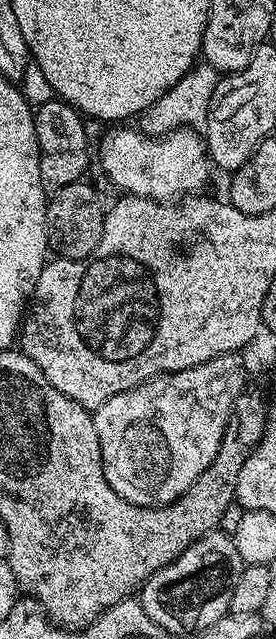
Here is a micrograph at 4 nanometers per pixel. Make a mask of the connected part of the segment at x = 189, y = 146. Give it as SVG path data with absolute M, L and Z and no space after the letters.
M118 125L115 131L110 131L106 136L102 139L102 144L97 144L96 147L96 159L102 162L102 171L107 175L108 178L111 179L112 182L115 183L116 186L119 187L119 192L128 194L128 195L139 195L140 197L144 197L145 199L156 199L159 201L174 201L179 197L190 197L195 193L201 192L198 191L202 186L205 185L206 182L210 179L210 171L212 172L212 164L210 161L210 156L206 154L206 145L203 139L203 136L199 134L197 130L194 129L179 129L177 131L167 131L165 135L152 135L147 133L145 130L142 131L133 131L130 128L130 125Z

